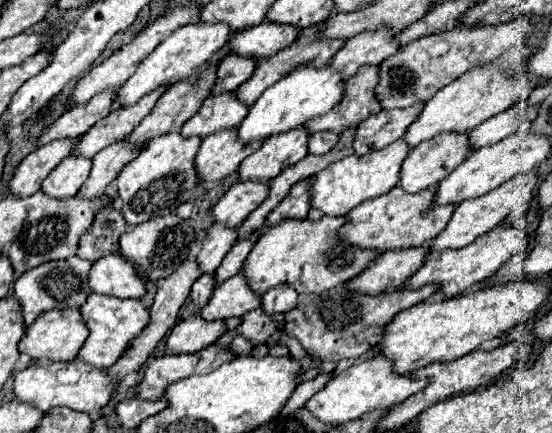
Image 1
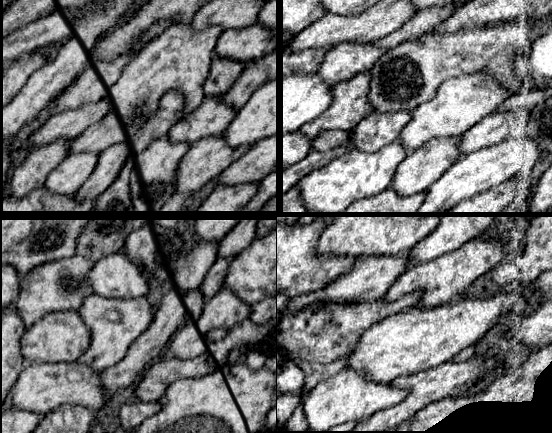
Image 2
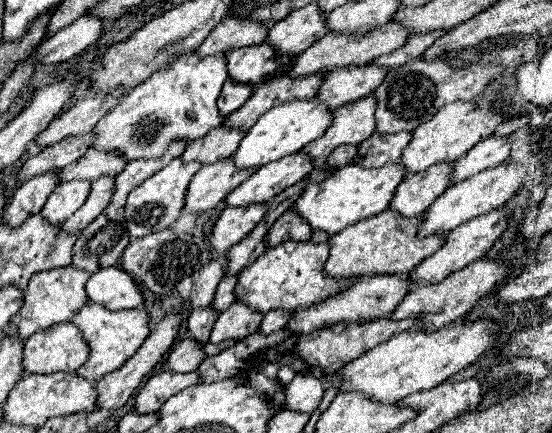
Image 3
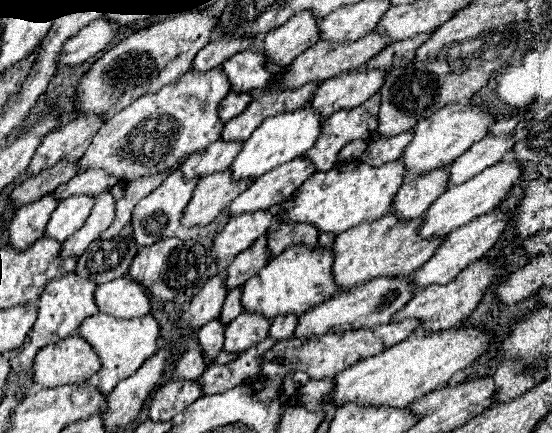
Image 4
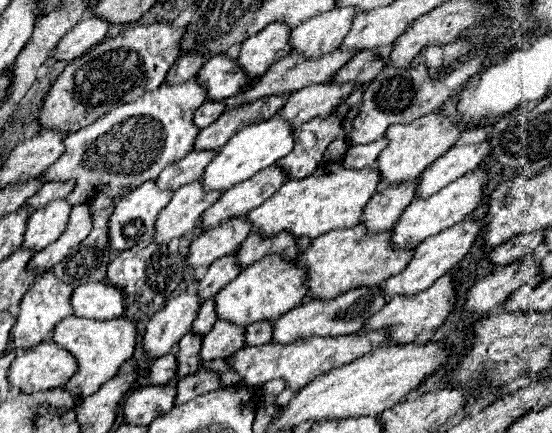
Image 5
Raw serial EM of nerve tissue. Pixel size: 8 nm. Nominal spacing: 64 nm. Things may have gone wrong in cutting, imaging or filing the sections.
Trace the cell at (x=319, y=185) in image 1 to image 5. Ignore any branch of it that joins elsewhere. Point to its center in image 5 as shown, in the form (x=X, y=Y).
(x=333, y=197)

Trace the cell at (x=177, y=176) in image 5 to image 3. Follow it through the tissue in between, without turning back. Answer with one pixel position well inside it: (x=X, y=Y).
(x=221, y=144)

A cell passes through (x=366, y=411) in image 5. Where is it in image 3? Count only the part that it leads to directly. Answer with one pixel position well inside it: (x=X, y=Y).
(x=416, y=361)

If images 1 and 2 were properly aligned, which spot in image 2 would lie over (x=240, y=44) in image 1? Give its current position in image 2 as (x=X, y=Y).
(x=237, y=40)

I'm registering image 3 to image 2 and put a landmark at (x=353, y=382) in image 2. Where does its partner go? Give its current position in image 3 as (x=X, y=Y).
(x=373, y=393)

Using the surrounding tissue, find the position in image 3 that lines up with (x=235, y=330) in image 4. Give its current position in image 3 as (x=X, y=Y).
(x=219, y=327)

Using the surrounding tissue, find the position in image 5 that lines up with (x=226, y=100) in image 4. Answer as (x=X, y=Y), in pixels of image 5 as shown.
(x=207, y=102)

